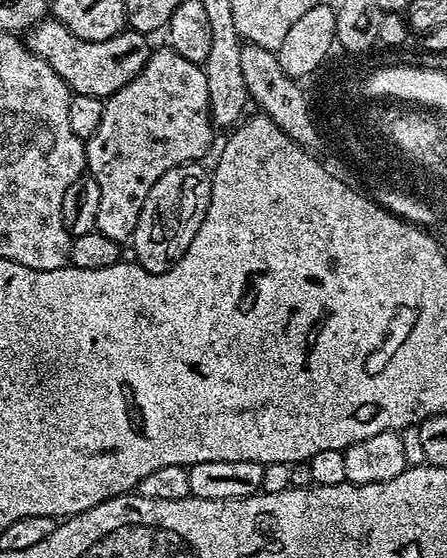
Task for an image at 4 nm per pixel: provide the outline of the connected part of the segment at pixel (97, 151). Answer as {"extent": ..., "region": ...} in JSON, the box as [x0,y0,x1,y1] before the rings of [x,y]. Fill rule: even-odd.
{"extent":[85,49,216,244],"region":[[[155,49],[144,68],[124,88],[105,99],[104,116],[100,128],[92,137],[85,139],[86,170],[100,184],[100,209],[96,211],[96,228],[108,240],[126,244],[133,239],[134,229],[140,220],[140,208],[152,192],[152,184],[177,166],[198,162],[210,150],[216,127],[210,116],[210,97],[205,69],[192,60],[184,60],[174,50]]]}

